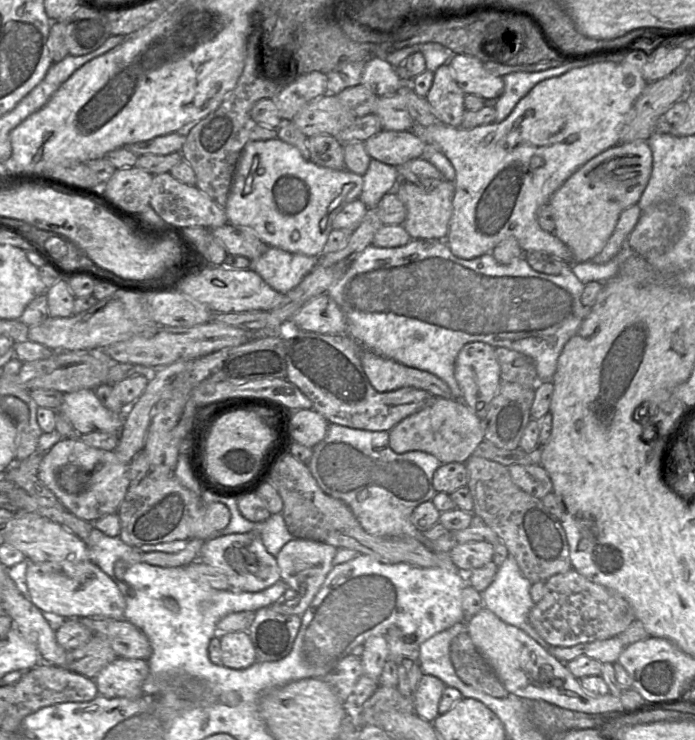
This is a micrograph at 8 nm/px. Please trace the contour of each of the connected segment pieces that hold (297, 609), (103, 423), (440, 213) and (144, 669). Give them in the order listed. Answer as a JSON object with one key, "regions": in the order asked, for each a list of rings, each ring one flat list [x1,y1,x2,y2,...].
{"regions":[[[294,538,285,544,278,555,276,561,280,571,280,577,287,586,297,592,297,596,288,601,283,601,282,597,270,605,276,612,285,615,301,616,311,604,315,595,324,583,326,576,332,569,333,559,337,548,326,543,312,540]],[[93,389,64,393,59,410,78,435,90,432,119,434,122,428,123,415,105,408]],[[444,179,432,190,424,190,413,183,401,180,391,192,396,193,406,208,407,215,403,226,412,239,446,239,453,212,454,182]],[[118,657,105,666,94,681,100,695,135,699,141,696,148,674,149,665,146,659]]]}

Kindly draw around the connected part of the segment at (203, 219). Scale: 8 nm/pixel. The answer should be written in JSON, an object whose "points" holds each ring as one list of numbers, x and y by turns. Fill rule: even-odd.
{"points":[[169,172,153,175,150,206,166,222,185,227,201,226,214,229,228,223,223,207,199,190,196,185,186,185]]}

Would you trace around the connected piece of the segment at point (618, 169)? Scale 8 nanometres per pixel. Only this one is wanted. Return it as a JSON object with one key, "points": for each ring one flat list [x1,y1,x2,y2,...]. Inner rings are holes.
{"points":[[636,140,617,144,596,155,576,170,550,197,548,204,553,210,555,229,553,234,572,252,574,263,588,262,606,245,620,214,639,202,652,172,652,151,647,141]]}

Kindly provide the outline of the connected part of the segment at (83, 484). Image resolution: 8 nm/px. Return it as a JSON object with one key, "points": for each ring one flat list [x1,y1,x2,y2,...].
{"points":[[78,436,62,438,46,451,37,477,67,511,89,523,116,513,130,487,128,464,121,462,113,451,91,447]]}

